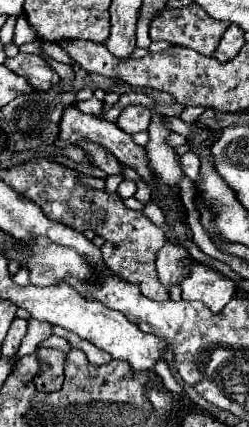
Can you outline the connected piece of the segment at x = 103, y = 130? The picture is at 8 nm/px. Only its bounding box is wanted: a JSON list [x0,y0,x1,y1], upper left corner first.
[58,103,154,187]

